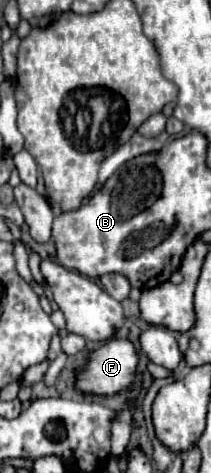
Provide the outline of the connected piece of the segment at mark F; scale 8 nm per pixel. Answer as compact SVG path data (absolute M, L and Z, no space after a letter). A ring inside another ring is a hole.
M112 339L90 355L84 371L78 373L76 389L92 395L114 395L128 389L138 365L136 349L130 341Z

